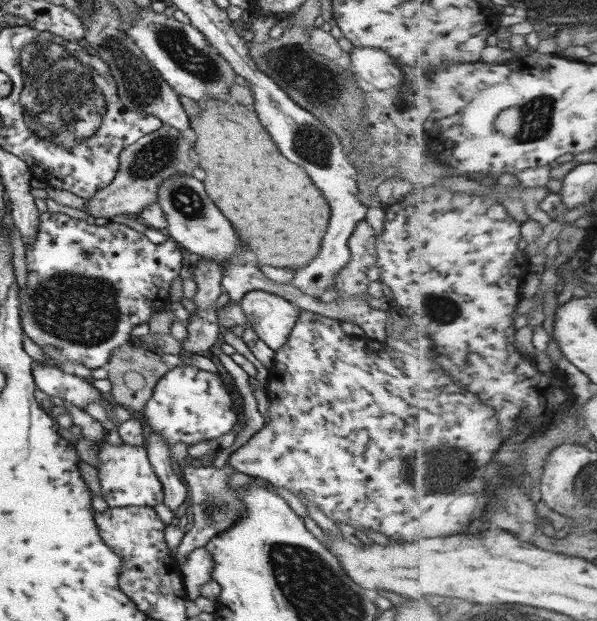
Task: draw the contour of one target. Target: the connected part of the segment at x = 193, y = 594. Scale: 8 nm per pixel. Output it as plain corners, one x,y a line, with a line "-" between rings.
198,547
188,553
188,558
179,563
186,595
195,600
200,597
200,587
212,580
214,562
205,547

